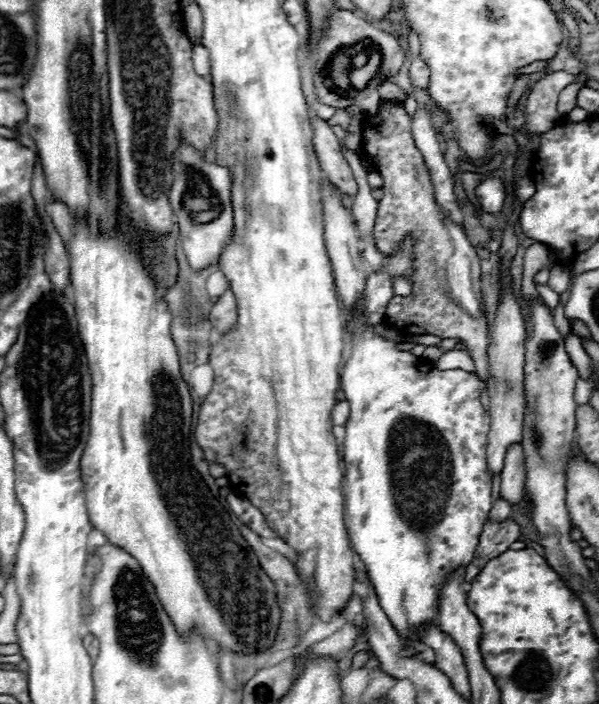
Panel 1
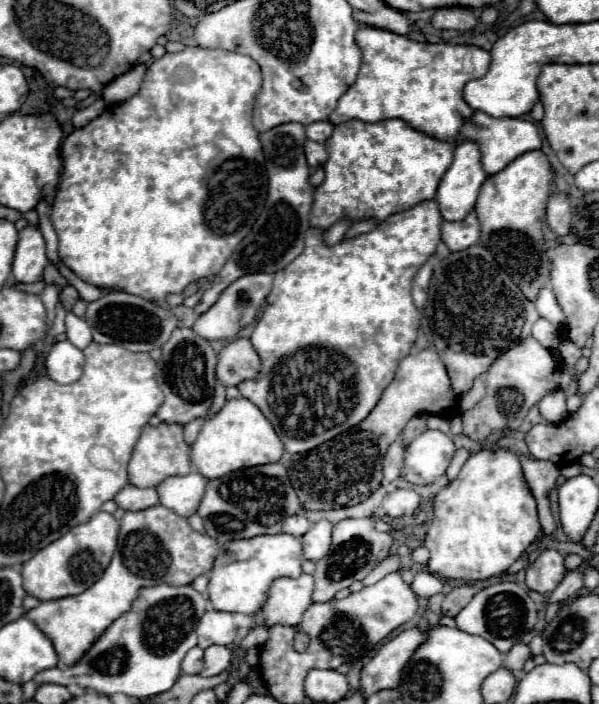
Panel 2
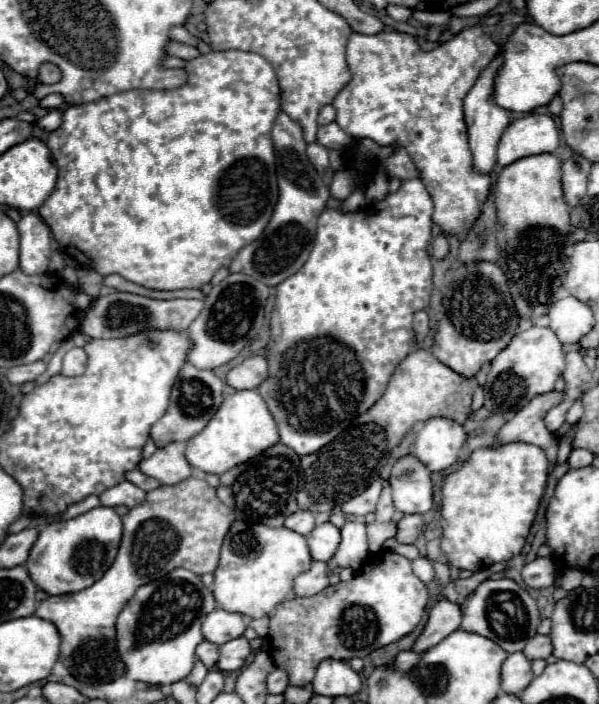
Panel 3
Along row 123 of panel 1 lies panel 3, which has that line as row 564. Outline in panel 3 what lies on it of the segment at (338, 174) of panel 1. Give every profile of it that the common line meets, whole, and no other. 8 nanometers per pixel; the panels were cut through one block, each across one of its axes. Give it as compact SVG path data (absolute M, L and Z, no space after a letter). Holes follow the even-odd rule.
M312 562L312 568L294 580L294 596L314 596L328 586L328 564Z

